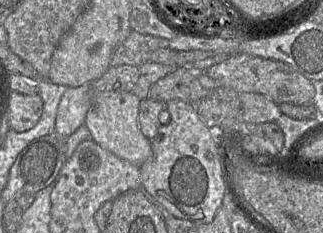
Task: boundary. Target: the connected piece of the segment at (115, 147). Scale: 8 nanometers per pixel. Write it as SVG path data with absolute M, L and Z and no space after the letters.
M103 92L93 98L84 122L92 139L98 145L137 166L140 166L152 155L151 140L142 134L139 127L140 101L132 92Z

